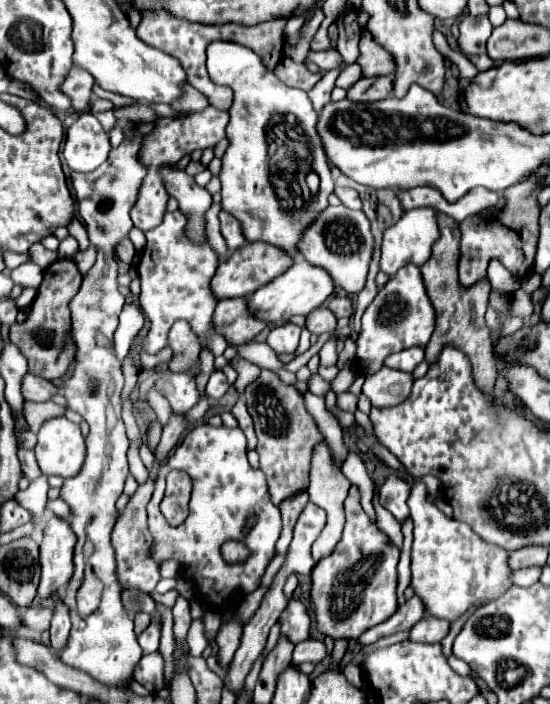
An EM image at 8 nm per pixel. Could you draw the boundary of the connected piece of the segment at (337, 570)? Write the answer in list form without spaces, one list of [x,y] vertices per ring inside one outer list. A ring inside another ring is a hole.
[[[350,486],[350,494],[344,502],[346,510],[346,526],[342,540],[336,544],[334,552],[326,558],[322,558],[314,570],[312,570],[312,590],[310,598],[314,604],[314,616],[316,626],[322,634],[338,638],[358,638],[368,628],[384,622],[390,618],[398,608],[398,554],[400,550],[390,542],[390,538],[374,526],[370,516],[364,512],[360,504],[360,490],[356,486]],[[374,558],[374,574],[368,578],[364,570],[360,572],[360,578],[350,578],[354,572],[354,566],[362,560]]]

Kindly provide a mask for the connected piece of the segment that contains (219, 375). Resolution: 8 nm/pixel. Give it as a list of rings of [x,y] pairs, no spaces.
[[[214,372],[214,374],[210,376],[208,384],[206,384],[206,394],[208,394],[210,398],[218,400],[218,398],[222,398],[222,396],[226,394],[228,388],[230,388],[230,384],[228,384],[224,372]]]

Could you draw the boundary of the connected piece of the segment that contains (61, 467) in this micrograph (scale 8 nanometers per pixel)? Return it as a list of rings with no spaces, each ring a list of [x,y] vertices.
[[[52,418],[42,424],[36,444],[36,460],[44,476],[74,478],[86,460],[86,444],[80,426],[66,418]]]

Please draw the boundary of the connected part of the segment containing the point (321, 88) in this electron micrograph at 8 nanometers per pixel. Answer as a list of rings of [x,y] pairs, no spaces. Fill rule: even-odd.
[[[342,62],[342,66],[338,66],[338,70],[326,70],[326,72],[322,74],[320,82],[308,92],[308,96],[310,96],[310,100],[312,100],[316,112],[320,112],[322,106],[326,106],[326,102],[330,102],[330,92],[334,90],[334,82],[336,82],[336,78],[338,78],[338,74],[342,72],[344,66],[346,66],[346,64]]]

